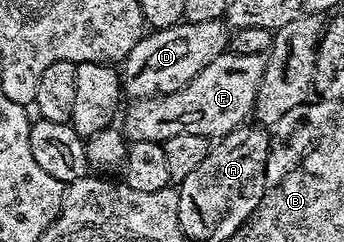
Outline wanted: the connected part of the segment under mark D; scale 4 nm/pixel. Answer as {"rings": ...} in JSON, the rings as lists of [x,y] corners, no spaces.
{"rings":[[[184,20],[167,29],[156,29],[140,37],[138,43],[121,62],[123,97],[138,99],[156,97],[161,93],[172,93],[189,83],[213,59],[217,59],[229,49],[229,26],[226,20],[193,23]]]}

